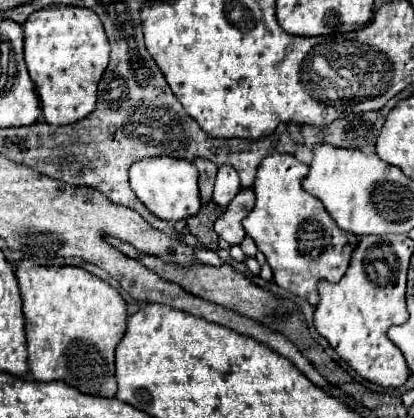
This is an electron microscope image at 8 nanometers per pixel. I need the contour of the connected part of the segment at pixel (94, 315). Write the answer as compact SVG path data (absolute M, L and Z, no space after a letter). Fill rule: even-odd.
M25 259L17 263L17 281L23 297L23 313L27 321L27 347L29 347L29 371L35 381L51 383L63 381L81 393L97 397L115 397L115 349L125 335L127 327L127 303L115 287L87 273L81 267L41 267Z

